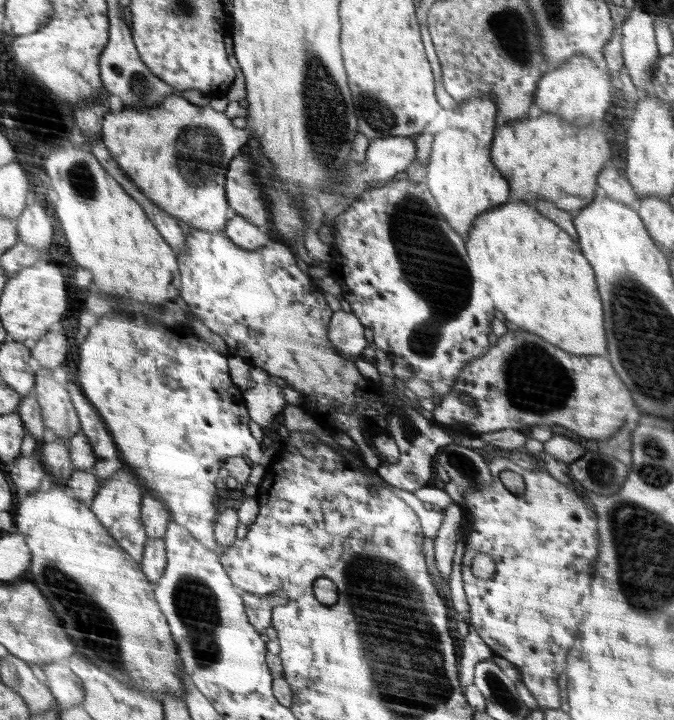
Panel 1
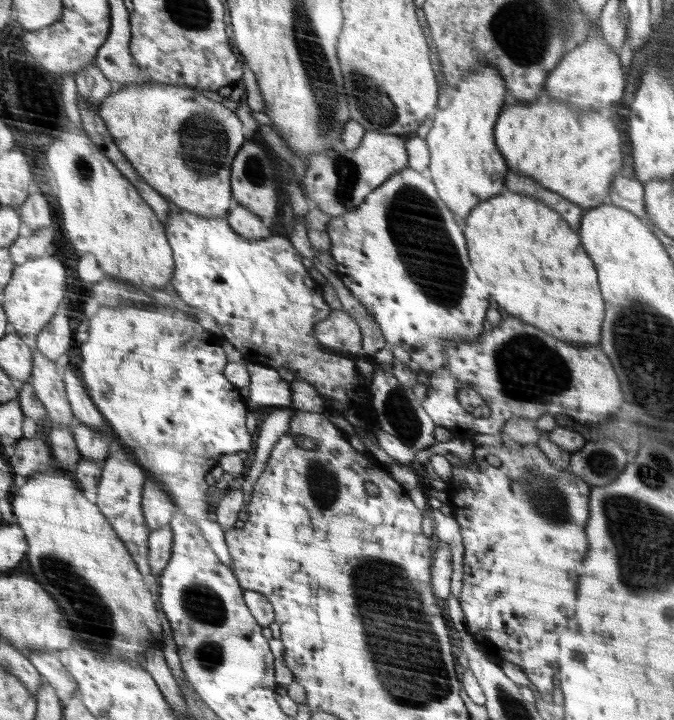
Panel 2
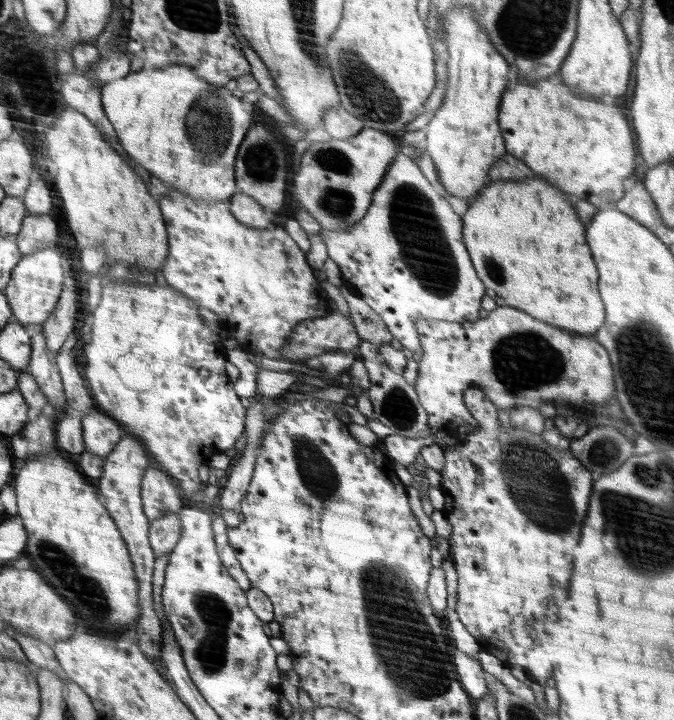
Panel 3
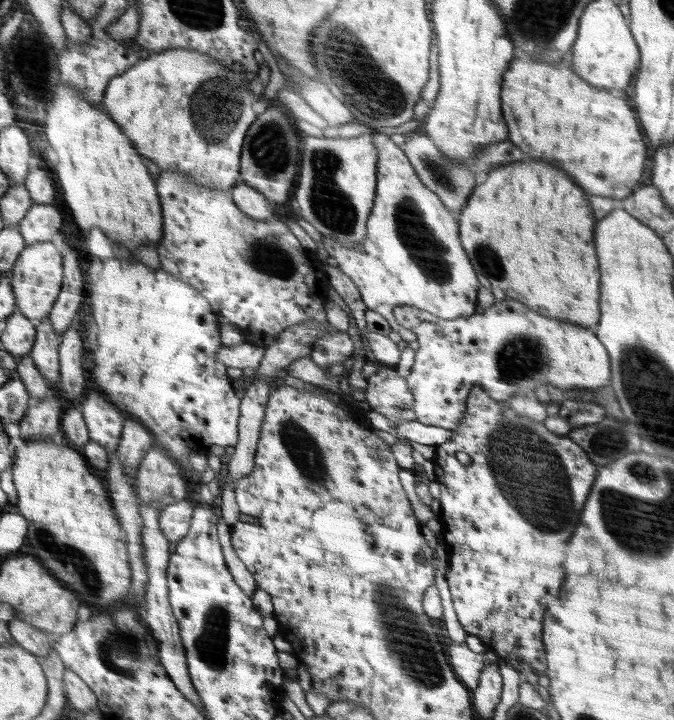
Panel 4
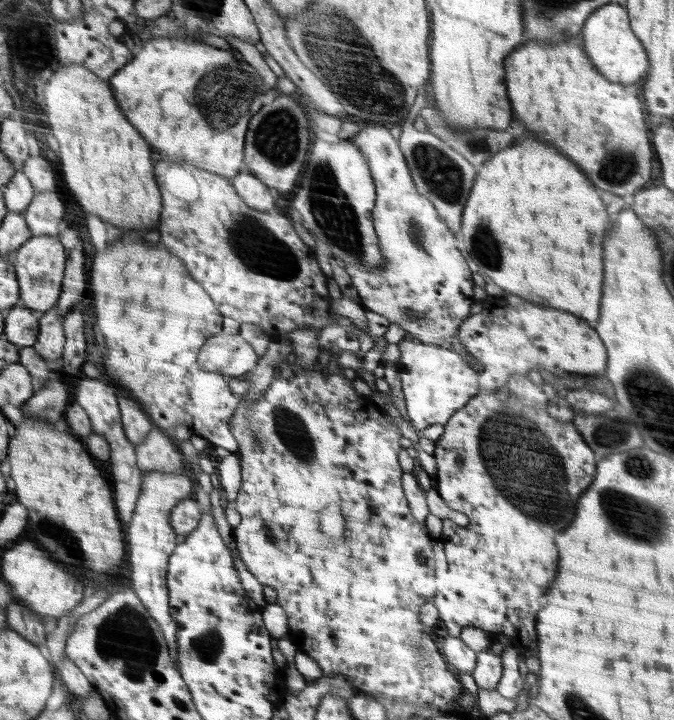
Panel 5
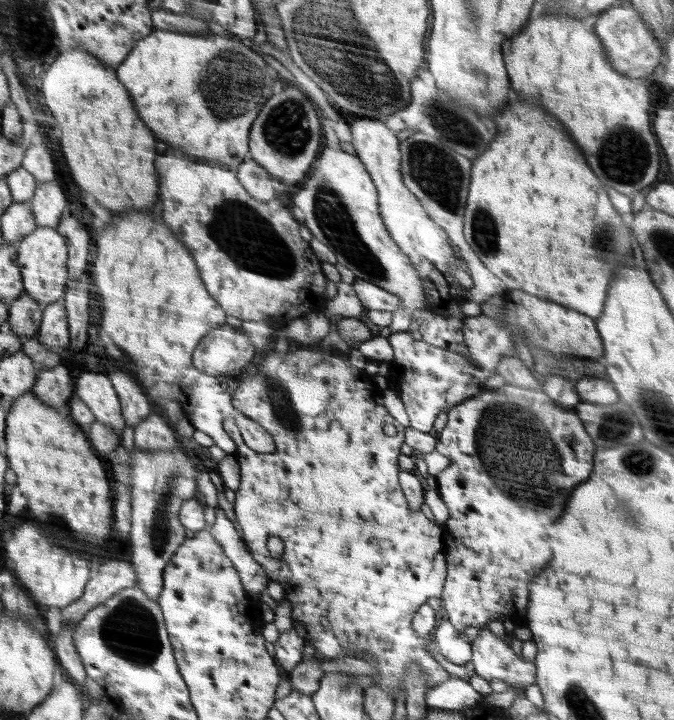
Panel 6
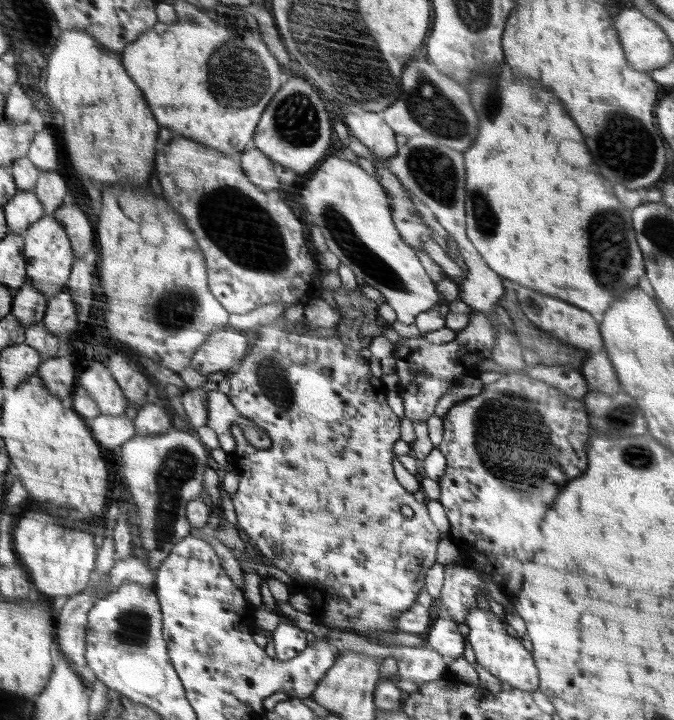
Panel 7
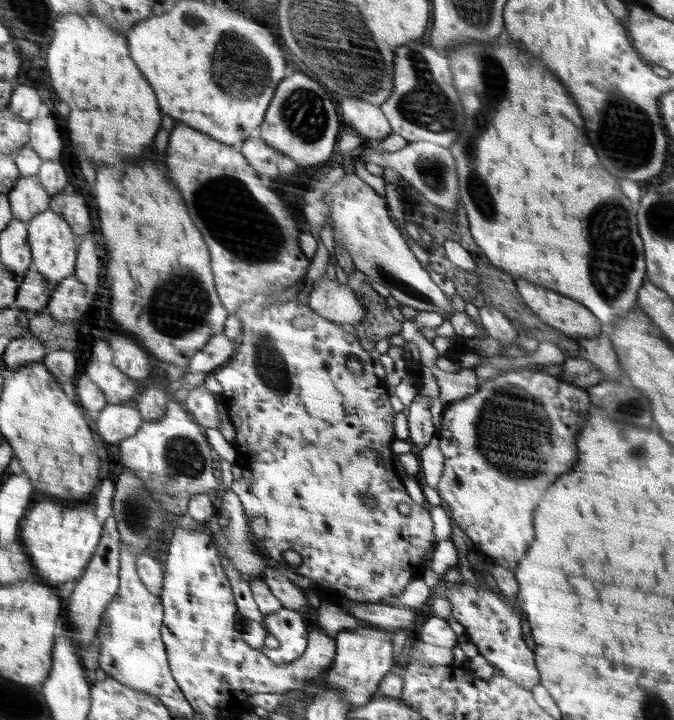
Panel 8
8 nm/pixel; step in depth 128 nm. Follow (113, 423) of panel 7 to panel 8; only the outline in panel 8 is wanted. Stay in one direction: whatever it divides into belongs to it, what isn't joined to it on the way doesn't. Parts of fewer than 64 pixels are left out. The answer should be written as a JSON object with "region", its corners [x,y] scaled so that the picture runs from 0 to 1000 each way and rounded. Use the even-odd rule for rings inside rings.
{"region":[[[191,556],[181,561],[159,561],[141,586],[151,611],[169,622],[178,613],[196,606],[211,592],[214,583],[203,563]]]}

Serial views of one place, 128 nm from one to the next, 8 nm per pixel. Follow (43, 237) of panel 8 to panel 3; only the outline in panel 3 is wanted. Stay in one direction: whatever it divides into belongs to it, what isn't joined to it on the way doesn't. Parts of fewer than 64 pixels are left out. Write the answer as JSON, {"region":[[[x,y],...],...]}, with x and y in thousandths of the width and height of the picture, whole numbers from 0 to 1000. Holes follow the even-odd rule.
{"region":[[[83,343],[59,347],[53,353],[45,353],[33,360],[22,372],[18,392],[9,401],[12,415],[21,431],[21,442],[33,450],[62,451],[79,438],[89,421],[96,401],[99,382],[95,378],[92,350]]]}

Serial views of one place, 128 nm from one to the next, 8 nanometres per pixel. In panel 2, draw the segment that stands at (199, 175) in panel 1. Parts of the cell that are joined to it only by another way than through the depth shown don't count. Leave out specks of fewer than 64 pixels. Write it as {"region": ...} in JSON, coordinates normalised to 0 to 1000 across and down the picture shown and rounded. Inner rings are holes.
{"region":[[[223,113],[220,119],[211,119],[211,117],[191,117],[177,122],[177,117],[172,114],[165,115],[165,129],[151,140],[147,147],[147,158],[154,165],[157,175],[162,179],[162,185],[168,188],[169,197],[178,206],[181,215],[190,219],[191,225],[199,225],[199,236],[205,236],[205,242],[211,247],[217,247],[221,258],[234,265],[246,279],[252,279],[255,283],[261,283],[269,292],[277,292],[286,294],[294,300],[303,300],[303,303],[312,303],[312,300],[329,300],[341,283],[341,272],[344,272],[344,222],[356,213],[358,203],[365,194],[362,189],[362,181],[359,181],[359,169],[353,167],[353,161],[344,156],[344,153],[332,149],[331,144],[323,144],[323,140],[312,142],[309,136],[303,136],[300,131],[303,128],[294,128],[288,122],[270,122],[270,119],[240,119],[236,114]]]}

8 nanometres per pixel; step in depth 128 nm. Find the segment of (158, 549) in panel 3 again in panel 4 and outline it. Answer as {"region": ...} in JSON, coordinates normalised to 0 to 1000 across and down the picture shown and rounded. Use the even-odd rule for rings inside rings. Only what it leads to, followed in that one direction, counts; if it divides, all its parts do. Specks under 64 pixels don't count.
{"region":[[[273,692],[239,708],[239,738],[255,756],[258,756],[258,753],[266,754],[279,739],[286,721],[288,707],[289,704],[285,701],[285,697]]]}

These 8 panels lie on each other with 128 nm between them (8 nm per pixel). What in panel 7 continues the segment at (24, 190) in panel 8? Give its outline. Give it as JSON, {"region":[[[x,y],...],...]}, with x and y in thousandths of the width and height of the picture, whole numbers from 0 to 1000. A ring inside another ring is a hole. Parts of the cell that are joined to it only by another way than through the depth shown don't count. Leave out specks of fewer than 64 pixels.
{"region":[[[55,264],[28,267],[24,274],[6,286],[16,324],[39,326],[40,321],[59,308],[68,293],[56,274]]]}

